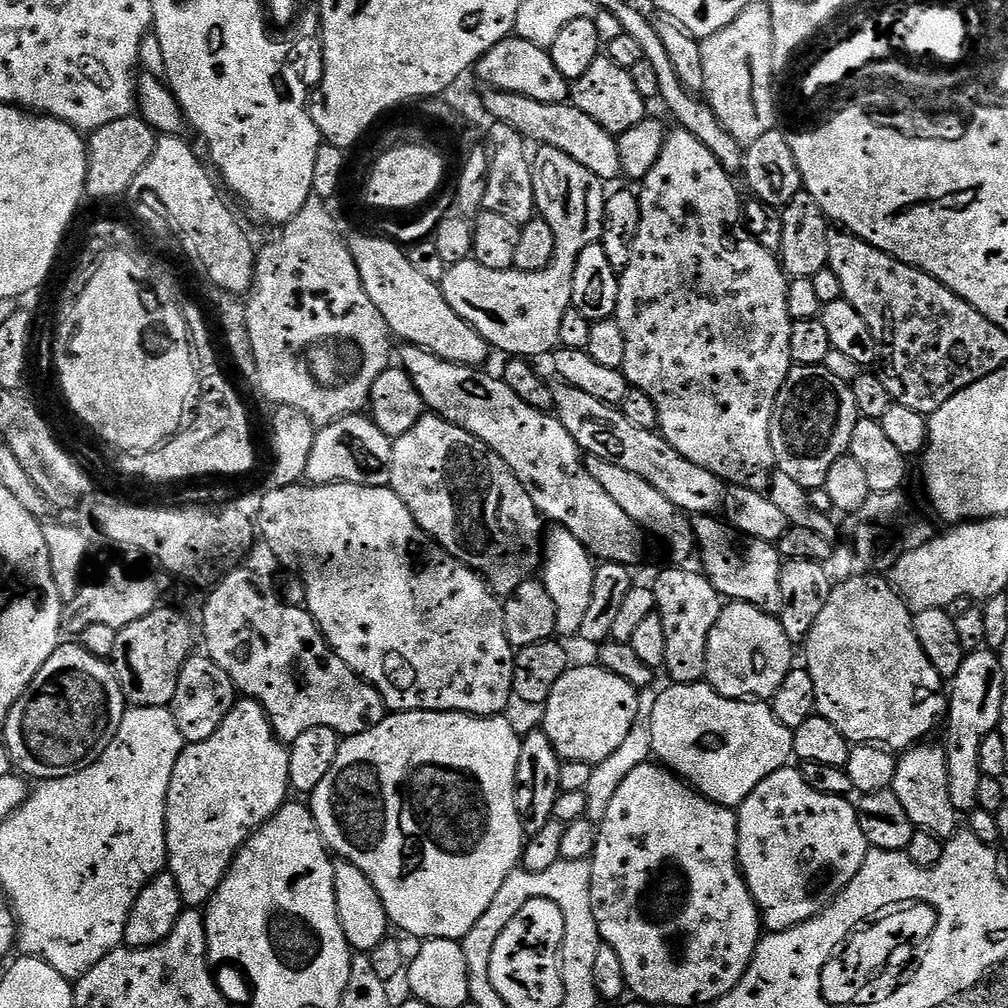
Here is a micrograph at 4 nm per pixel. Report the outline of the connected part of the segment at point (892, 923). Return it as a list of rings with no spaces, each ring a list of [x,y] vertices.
[[[912,902],[899,910],[881,915],[872,923],[853,932],[832,960],[824,964],[820,975],[820,993],[833,1006],[848,1006],[848,996],[852,996],[852,992],[856,992],[856,988],[868,980],[868,972],[872,972],[872,968],[876,968],[876,964],[880,964],[880,960],[884,960],[884,956],[888,956],[888,952],[892,952],[892,948],[896,948],[904,936],[931,937],[932,931],[936,929],[936,911],[929,904]]]

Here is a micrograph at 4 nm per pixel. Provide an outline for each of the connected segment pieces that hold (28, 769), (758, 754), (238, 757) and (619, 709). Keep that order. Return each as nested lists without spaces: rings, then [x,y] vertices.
[[[64,642],[46,658],[46,666],[14,702],[2,740],[8,745],[13,765],[25,777],[36,782],[66,778],[94,766],[106,754],[125,711],[126,701],[111,663],[99,660],[79,643]]]
[[[701,682],[698,684],[672,684],[663,693],[657,695],[654,702],[654,710],[650,718],[650,738],[652,739],[652,756],[669,772],[675,772],[685,784],[696,789],[701,796],[708,800],[714,801],[715,804],[721,804],[733,810],[739,809],[741,802],[747,798],[754,790],[754,786],[758,786],[758,782],[765,780],[770,774],[774,774],[774,770],[785,767],[793,759],[792,755],[792,734],[793,729],[782,726],[782,722],[778,722],[778,718],[773,714],[771,707],[767,703],[750,700],[731,700],[722,694],[718,694],[712,689],[711,684]]]
[[[247,698],[237,699],[222,726],[218,726],[210,738],[197,744],[188,744],[182,750],[174,766],[166,798],[166,868],[172,873],[174,882],[178,882],[178,894],[187,907],[199,909],[207,905],[222,878],[226,878],[232,859],[241,846],[289,799],[288,750],[289,745],[277,738],[264,707],[257,700]]]
[[[595,663],[592,664],[584,664],[581,668],[569,666],[562,674],[562,678],[558,678],[554,690],[550,690],[550,698],[542,706],[542,712],[544,712],[542,730],[547,733],[561,761],[573,760],[595,766],[601,764],[606,758],[610,758],[610,754],[614,754],[614,750],[622,746],[626,734],[630,734],[638,718],[640,692],[626,678],[599,667]]]

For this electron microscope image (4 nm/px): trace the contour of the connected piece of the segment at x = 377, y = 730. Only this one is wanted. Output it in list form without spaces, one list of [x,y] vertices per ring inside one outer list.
[[[392,712],[385,715],[378,726],[360,732],[340,741],[338,758],[334,758],[334,766],[330,766],[330,774],[318,782],[318,786],[310,794],[312,817],[320,831],[320,837],[339,859],[348,860],[378,890],[382,898],[382,906],[386,906],[386,914],[393,925],[396,924],[408,936],[417,936],[417,941],[425,940],[458,940],[463,941],[466,934],[486,914],[486,906],[494,902],[494,894],[502,882],[521,863],[524,855],[526,837],[522,830],[520,815],[516,809],[516,771],[520,761],[521,733],[516,733],[514,725],[508,721],[507,715],[468,716],[465,712]]]

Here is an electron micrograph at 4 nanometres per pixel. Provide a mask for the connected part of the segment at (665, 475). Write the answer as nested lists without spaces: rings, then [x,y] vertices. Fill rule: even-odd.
[[[563,382],[552,384],[554,415],[560,419],[562,426],[570,430],[570,438],[579,446],[581,453],[606,458],[606,462],[614,462],[614,466],[622,466],[622,470],[630,470],[630,474],[638,474],[658,494],[666,494],[674,506],[678,506],[685,514],[716,514],[723,509],[725,481],[718,479],[710,470],[702,470],[702,466],[694,466],[674,446],[664,441],[664,437],[656,430],[642,430],[642,426],[634,426],[634,422],[626,419],[619,407],[598,402],[591,394],[582,390],[574,390],[574,386]]]

